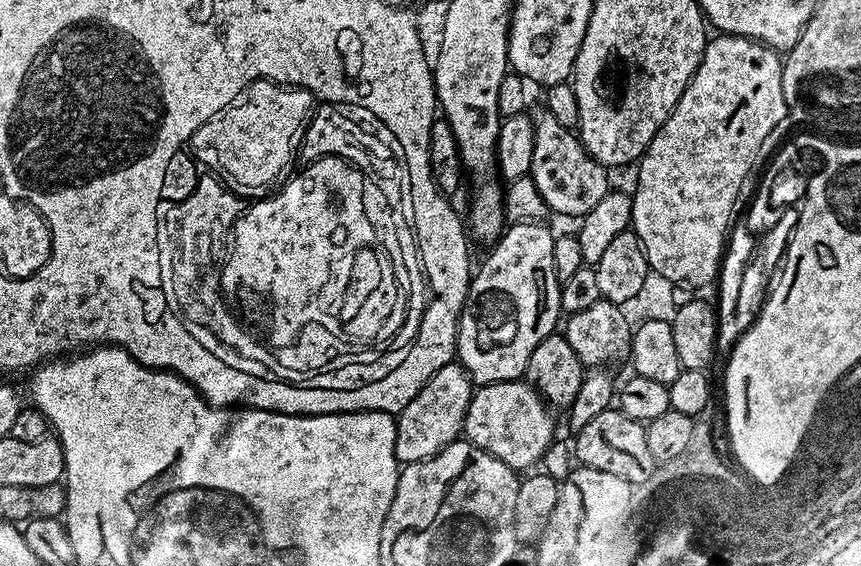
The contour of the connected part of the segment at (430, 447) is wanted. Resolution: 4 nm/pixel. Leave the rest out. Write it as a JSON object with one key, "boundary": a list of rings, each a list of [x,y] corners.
{"boundary":[[[453,362],[442,366],[442,370],[438,370],[438,374],[434,374],[434,378],[430,378],[430,382],[426,382],[426,386],[422,386],[422,390],[418,390],[418,394],[414,394],[414,398],[410,398],[408,405],[395,417],[397,461],[405,465],[428,460],[461,439],[473,391],[472,379],[461,364]]]}

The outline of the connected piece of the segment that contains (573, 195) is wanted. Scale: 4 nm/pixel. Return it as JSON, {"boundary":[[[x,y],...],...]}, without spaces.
{"boundary":[[[541,110],[535,114],[532,121],[534,130],[534,148],[531,159],[529,173],[537,187],[538,194],[541,195],[547,209],[560,216],[576,216],[582,218],[610,190],[608,184],[609,169],[598,163],[592,155],[584,149],[579,135],[573,129],[567,128],[554,114],[547,110]]]}

